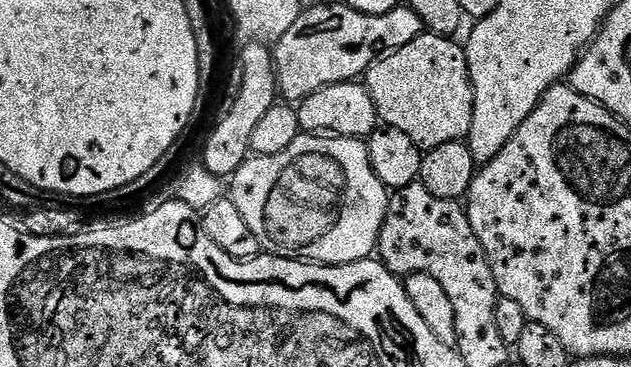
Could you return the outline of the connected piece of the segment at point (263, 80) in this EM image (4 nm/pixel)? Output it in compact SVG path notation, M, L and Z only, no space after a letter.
M249 41L244 45L246 47L242 49L239 59L239 65L243 69L243 89L239 97L235 97L231 109L220 116L222 119L206 137L205 152L199 155L200 162L204 163L211 173L222 177L232 177L246 159L250 158L251 133L255 125L259 125L259 120L267 114L267 109L271 109L279 99L277 70L273 64L272 50L266 44L256 41Z

